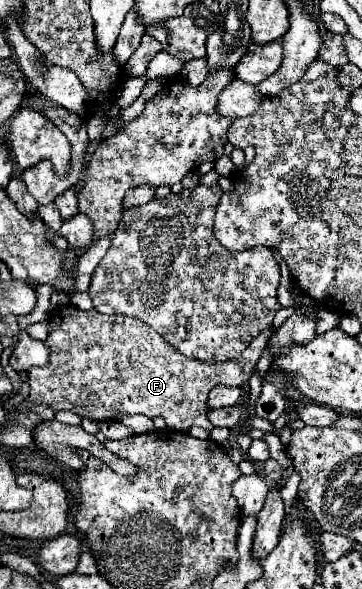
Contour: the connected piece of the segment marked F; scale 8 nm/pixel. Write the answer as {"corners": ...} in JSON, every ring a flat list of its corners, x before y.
{"corners":[[64,306,52,310,48,326,52,330,44,344,50,348,50,360,44,366,28,370,26,382,30,394,20,404,20,410,46,404,58,412,70,410,80,418,96,422,116,420,122,414,164,416,167,429,178,432,188,432,192,426,212,430,206,418,208,392,218,384,242,386,248,382,276,332,274,328,262,330,238,360,210,364,182,356,152,326,138,318,132,320,120,314,108,316,98,310,84,312,74,306]]}

